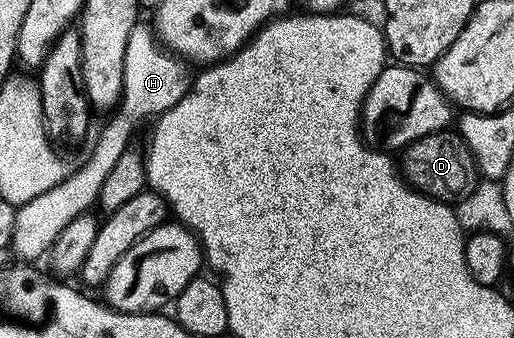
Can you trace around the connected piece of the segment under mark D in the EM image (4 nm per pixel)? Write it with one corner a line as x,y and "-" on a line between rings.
452,128
440,129
438,133
423,135
423,139
415,139
410,145
405,146
400,157
399,169
406,182
418,193
426,193
428,197
433,197
437,201
461,202
471,195
478,185
477,161
471,155
461,134

